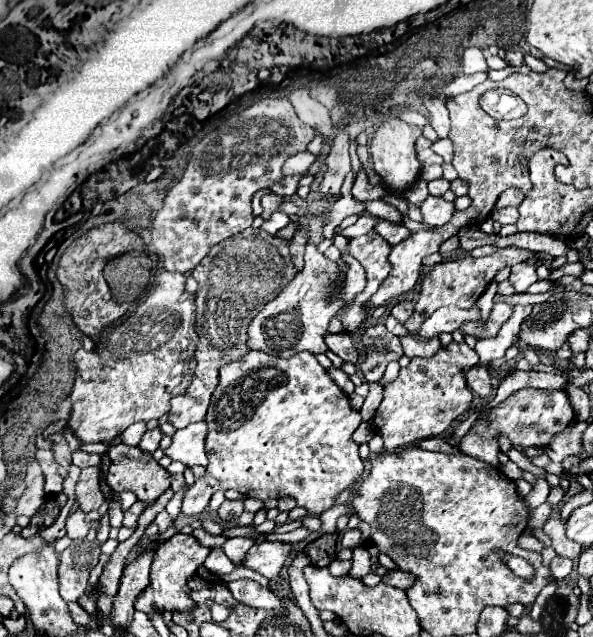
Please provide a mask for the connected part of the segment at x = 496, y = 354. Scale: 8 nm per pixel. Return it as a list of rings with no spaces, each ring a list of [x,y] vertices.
[[[514,305],[514,313],[512,317],[502,325],[500,333],[496,337],[490,337],[490,339],[480,339],[476,343],[476,353],[480,355],[480,363],[482,365],[488,365],[490,361],[496,361],[496,359],[502,359],[506,349],[516,343],[516,333],[520,333],[520,325],[522,321],[532,313],[532,307],[530,305]]]

